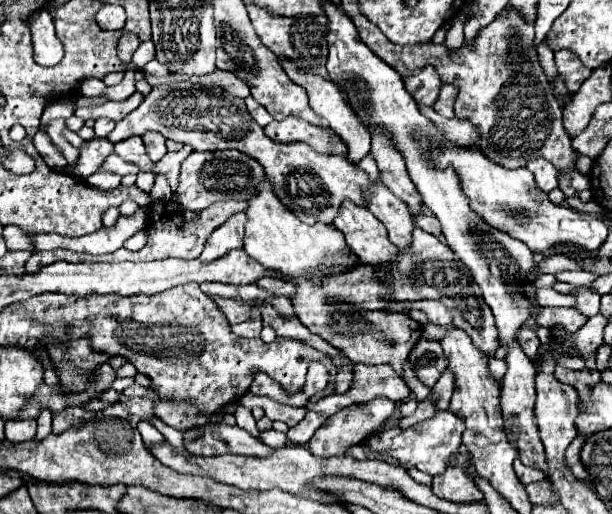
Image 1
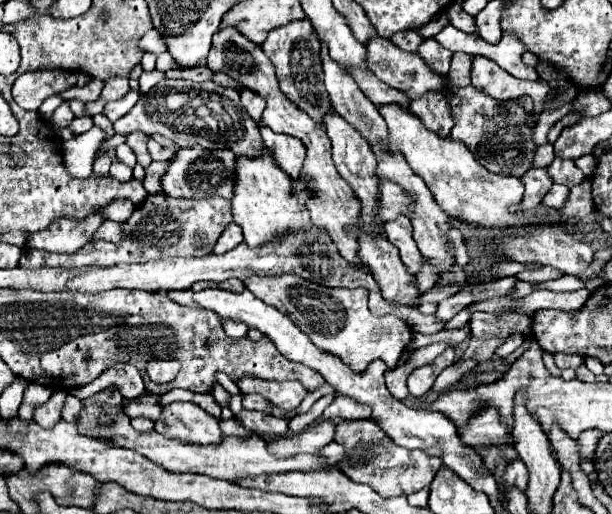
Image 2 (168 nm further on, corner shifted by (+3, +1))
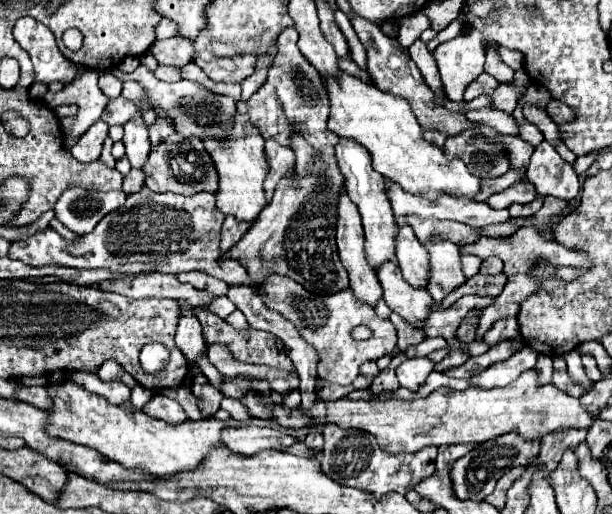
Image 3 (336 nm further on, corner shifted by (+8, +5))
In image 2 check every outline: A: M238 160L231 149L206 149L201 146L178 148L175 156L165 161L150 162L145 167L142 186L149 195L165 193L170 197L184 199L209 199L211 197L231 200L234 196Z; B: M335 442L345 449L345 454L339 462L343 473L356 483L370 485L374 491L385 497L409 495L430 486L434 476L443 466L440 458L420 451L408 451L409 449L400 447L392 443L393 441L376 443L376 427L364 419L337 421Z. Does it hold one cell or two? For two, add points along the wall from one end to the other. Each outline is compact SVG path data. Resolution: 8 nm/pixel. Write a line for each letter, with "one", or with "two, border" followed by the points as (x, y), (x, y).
A: two, border (173, 158), (161, 178), (163, 192)
B: one

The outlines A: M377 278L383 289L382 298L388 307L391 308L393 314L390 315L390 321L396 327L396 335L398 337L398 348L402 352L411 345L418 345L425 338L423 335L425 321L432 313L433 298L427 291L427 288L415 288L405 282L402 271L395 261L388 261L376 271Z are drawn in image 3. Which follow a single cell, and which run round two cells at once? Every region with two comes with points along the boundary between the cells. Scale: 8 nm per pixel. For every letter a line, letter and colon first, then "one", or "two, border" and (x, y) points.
A: two, border (393, 313), (398, 313), (414, 328), (422, 331)

